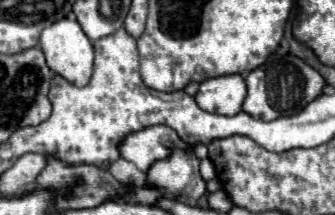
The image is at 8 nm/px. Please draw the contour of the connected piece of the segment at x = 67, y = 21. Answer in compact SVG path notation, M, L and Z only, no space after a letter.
M62 18L44 28L40 48L52 72L66 78L70 84L86 86L92 76L94 50L88 36L74 18Z

